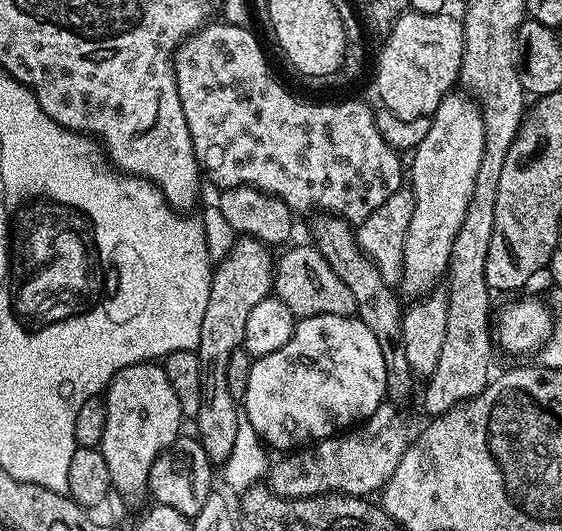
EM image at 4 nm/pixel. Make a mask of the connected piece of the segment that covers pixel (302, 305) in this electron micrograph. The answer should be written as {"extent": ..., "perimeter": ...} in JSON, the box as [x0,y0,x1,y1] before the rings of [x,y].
{"extent":[272,246,356,320],"perimeter":[[[289,246],[284,256],[277,258],[274,263],[272,289],[275,298],[283,301],[290,313],[297,320],[309,319],[315,315],[356,315],[354,297],[350,288],[342,282],[342,277],[330,269],[326,257],[315,246]]]}

